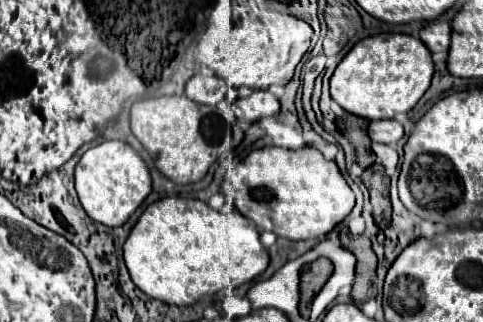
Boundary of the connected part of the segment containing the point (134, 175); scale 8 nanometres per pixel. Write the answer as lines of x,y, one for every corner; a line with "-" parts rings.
107,140
89,148
75,168
75,188
85,212
105,226
121,226
151,194
153,182
147,164
125,142

